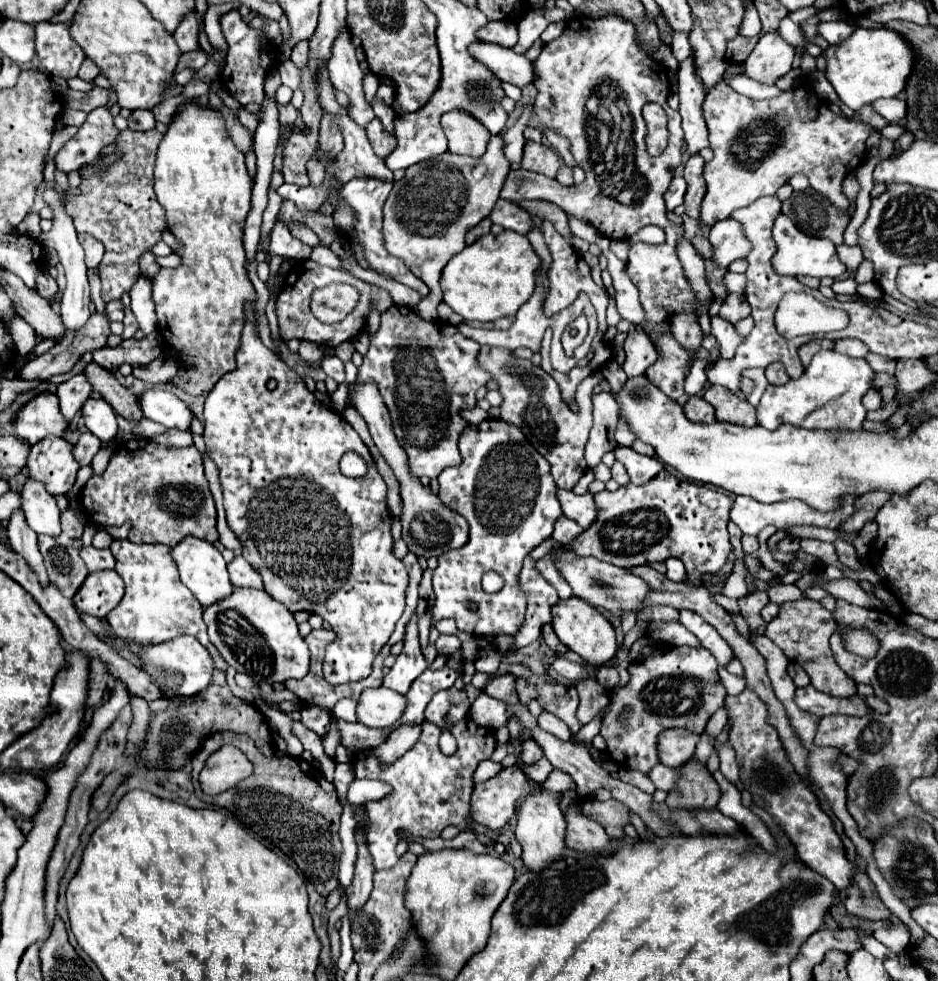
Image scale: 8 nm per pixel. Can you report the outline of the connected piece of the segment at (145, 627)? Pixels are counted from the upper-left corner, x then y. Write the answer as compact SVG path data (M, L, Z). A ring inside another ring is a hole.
M113 539L111 553L117 559L115 571L123 577L127 587L119 605L107 615L107 621L115 635L125 641L137 641L141 645L169 641L177 635L193 635L211 653L215 669L227 671L227 663L207 637L207 627L203 623L203 607L193 597L193 593L179 581L179 571L175 569L175 561L171 561L171 547L135 545L129 539Z

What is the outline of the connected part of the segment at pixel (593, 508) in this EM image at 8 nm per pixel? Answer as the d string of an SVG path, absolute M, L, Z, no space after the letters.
M559 489L557 497L561 501L563 507L563 515L569 519L575 519L583 529L591 527L591 521L595 521L597 513L597 505L593 499L593 493L585 493L585 495L575 495L573 491L565 491Z

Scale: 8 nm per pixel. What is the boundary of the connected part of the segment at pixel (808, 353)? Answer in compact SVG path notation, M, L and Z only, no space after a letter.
M807 341L807 343L803 343L803 345L797 349L797 353L799 353L799 359L801 359L803 367L807 367L807 365L811 363L811 357L813 357L817 351L821 351L819 341Z

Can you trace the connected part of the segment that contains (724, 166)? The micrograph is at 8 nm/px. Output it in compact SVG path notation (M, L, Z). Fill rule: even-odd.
M809 77L765 101L739 95L725 81L719 81L709 89L703 111L713 159L703 167L707 195L701 205L701 223L713 225L727 219L735 209L751 205L761 195L775 195L795 173L805 173L811 187L829 197L837 209L849 209L851 203L841 183L845 175L863 163L867 153L865 141L873 127L835 115L829 103L813 91Z

